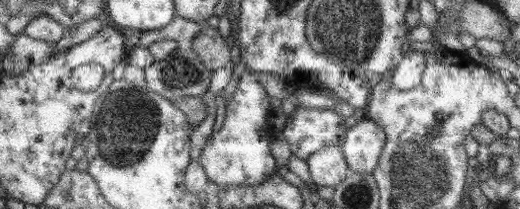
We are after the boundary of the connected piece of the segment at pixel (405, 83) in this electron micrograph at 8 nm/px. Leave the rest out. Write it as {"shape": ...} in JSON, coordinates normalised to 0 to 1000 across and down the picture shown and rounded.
{"shape":[[[787,220],[756,330],[752,407],[763,431],[794,431],[806,416],[819,306],[815,249],[796,244]]]}

